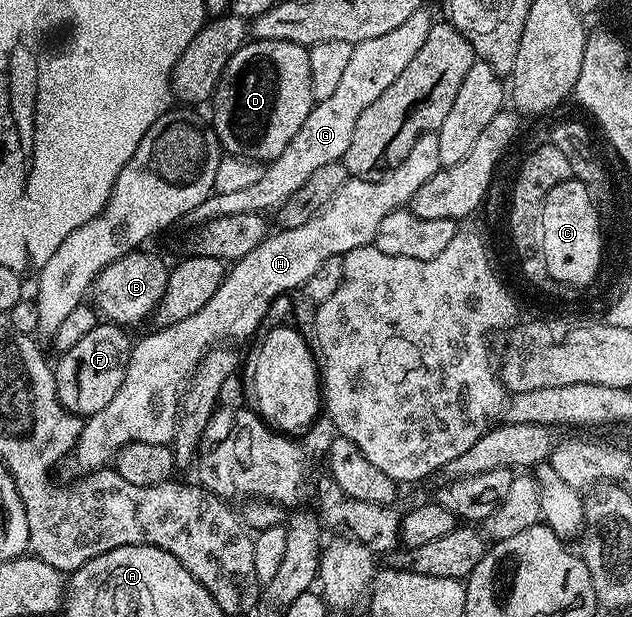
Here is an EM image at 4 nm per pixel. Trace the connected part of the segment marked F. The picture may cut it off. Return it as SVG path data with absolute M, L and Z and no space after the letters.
M100 321L90 333L74 345L74 349L63 352L60 360L55 360L56 388L58 401L72 415L87 417L106 409L114 398L114 393L122 385L122 377L126 373L128 355L132 352L132 343L128 339L129 332L123 326L111 321Z

